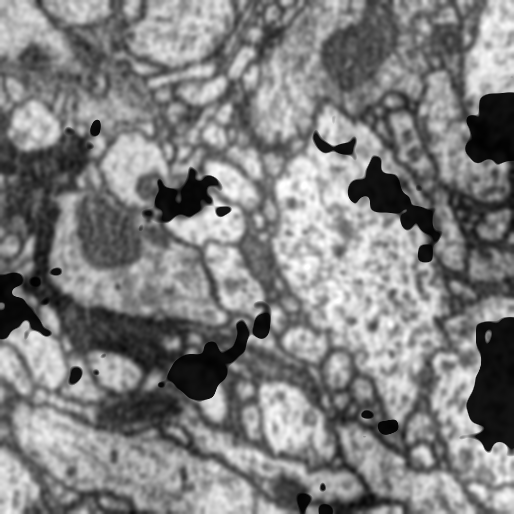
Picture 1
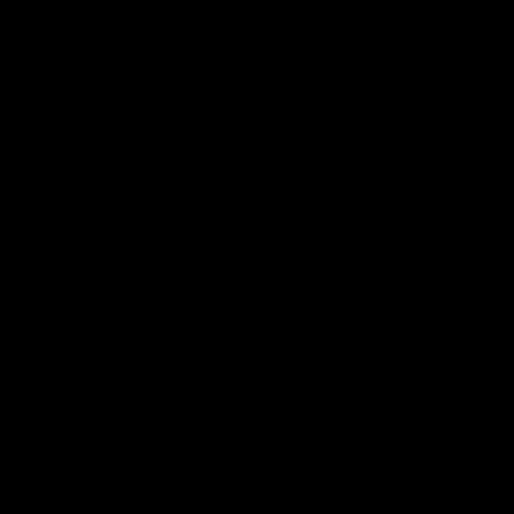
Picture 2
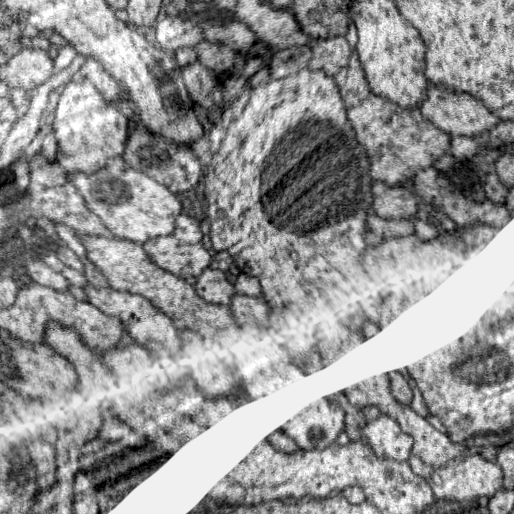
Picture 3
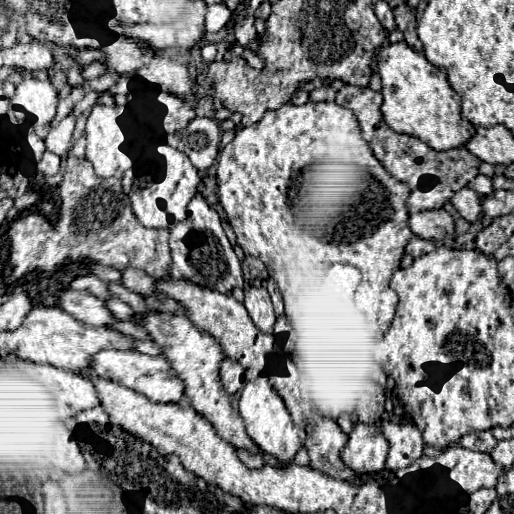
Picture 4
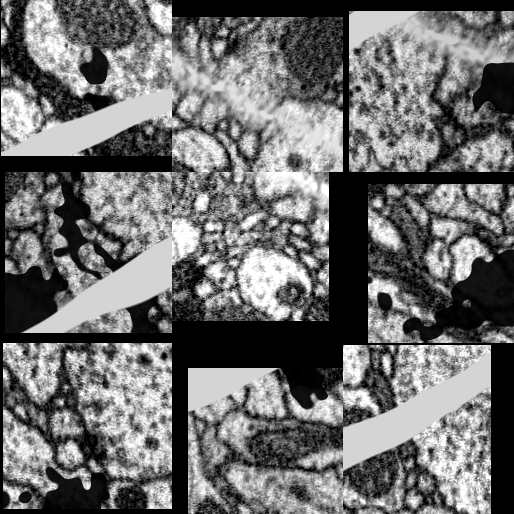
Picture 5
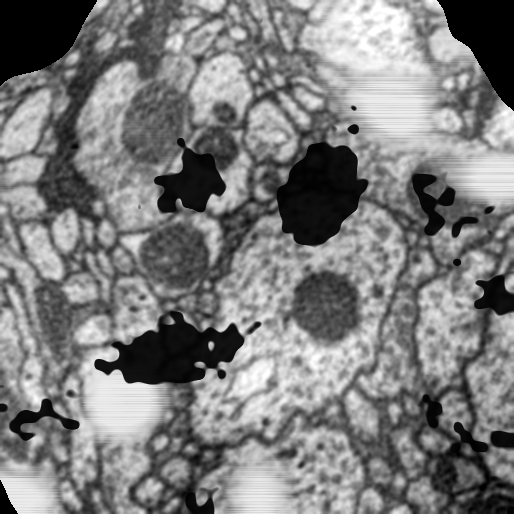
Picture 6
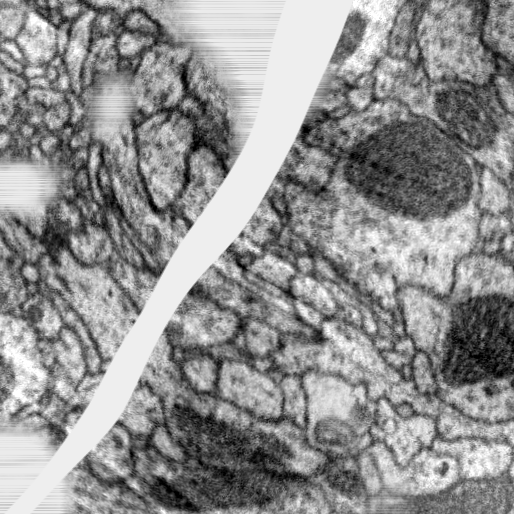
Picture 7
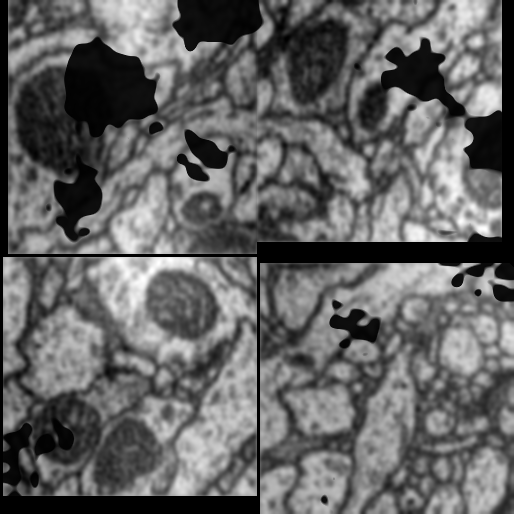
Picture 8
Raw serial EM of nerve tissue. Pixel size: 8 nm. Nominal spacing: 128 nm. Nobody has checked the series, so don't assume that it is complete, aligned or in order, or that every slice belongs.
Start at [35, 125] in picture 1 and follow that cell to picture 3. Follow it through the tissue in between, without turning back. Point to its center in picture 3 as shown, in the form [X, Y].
[27, 68]

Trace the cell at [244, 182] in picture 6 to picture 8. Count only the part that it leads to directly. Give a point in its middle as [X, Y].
[324, 481]

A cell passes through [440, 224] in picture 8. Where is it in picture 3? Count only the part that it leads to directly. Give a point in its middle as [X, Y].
[43, 453]

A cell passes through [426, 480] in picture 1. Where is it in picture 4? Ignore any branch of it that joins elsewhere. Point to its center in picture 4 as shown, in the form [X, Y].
[225, 318]

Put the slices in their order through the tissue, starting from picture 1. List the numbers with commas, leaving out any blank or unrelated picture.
1, 5, 6, 4, 3, 7, 8

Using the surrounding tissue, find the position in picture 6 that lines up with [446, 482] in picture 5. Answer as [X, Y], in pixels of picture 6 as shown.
[223, 322]

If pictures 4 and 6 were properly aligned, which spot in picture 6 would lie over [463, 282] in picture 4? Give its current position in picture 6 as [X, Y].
[337, 476]

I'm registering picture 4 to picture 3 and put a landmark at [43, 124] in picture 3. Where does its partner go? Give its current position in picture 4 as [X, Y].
[79, 150]

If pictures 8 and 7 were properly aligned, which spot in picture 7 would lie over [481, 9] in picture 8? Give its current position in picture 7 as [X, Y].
[22, 242]

